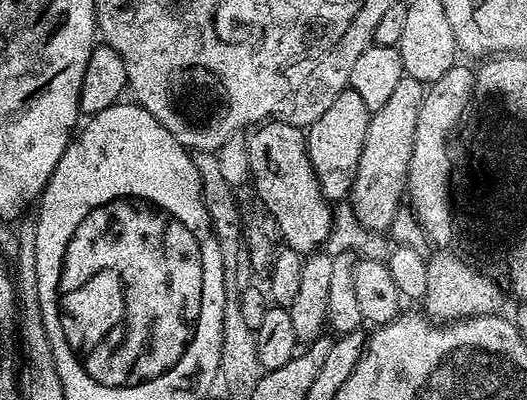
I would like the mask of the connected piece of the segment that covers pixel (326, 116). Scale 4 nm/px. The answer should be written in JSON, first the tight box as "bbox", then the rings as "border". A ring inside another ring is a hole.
{"bbox":[305,87,373,202],"border":[[[350,87],[337,95],[316,122],[305,129],[307,158],[315,172],[317,183],[328,201],[346,202],[351,196],[357,163],[361,159],[361,147],[365,143],[365,131],[369,131],[373,110]]]}

